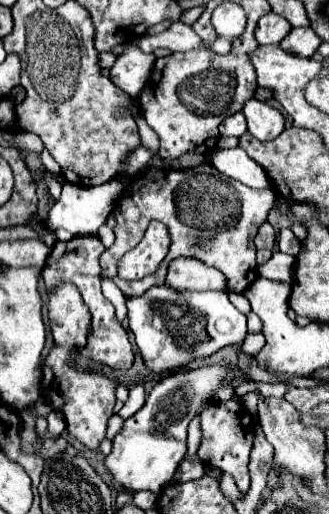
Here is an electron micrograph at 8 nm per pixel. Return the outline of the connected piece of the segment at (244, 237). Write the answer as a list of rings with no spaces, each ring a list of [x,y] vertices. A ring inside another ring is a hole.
[[[211,163],[193,167],[193,169],[157,169],[157,171],[147,171],[143,177],[137,177],[129,183],[129,189],[125,189],[125,197],[121,197],[121,201],[117,201],[117,209],[115,209],[115,243],[111,247],[107,247],[103,251],[103,255],[99,257],[101,261],[101,279],[109,277],[125,295],[143,295],[149,287],[153,285],[161,285],[167,277],[167,267],[173,259],[185,255],[185,257],[197,257],[199,261],[217,267],[219,271],[225,273],[229,287],[235,293],[243,293],[255,279],[257,279],[257,261],[255,261],[255,235],[259,231],[259,227],[267,221],[267,215],[271,211],[275,203],[275,193],[273,191],[257,191],[257,189],[249,189],[247,185],[241,185],[241,181],[233,181],[231,177],[221,177],[221,173],[217,173],[217,169],[213,169]],[[149,221],[161,221],[169,227],[171,233],[171,249],[167,253],[167,257],[161,261],[161,265],[157,267],[155,273],[151,273],[149,277],[137,279],[137,281],[125,281],[117,277],[117,261],[119,257],[123,257],[129,249],[133,249],[139,239],[143,239]],[[197,239],[205,239],[203,244],[207,245],[199,248]]]

